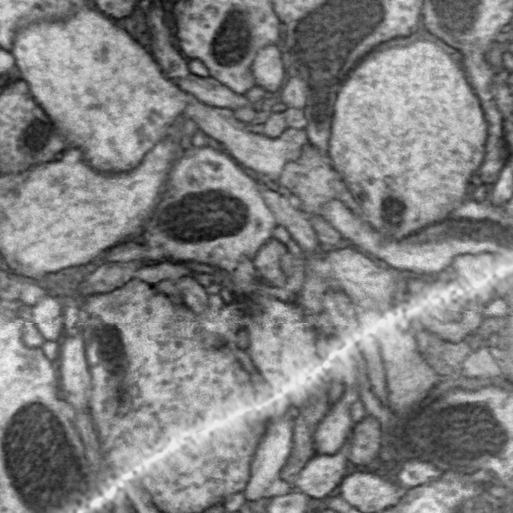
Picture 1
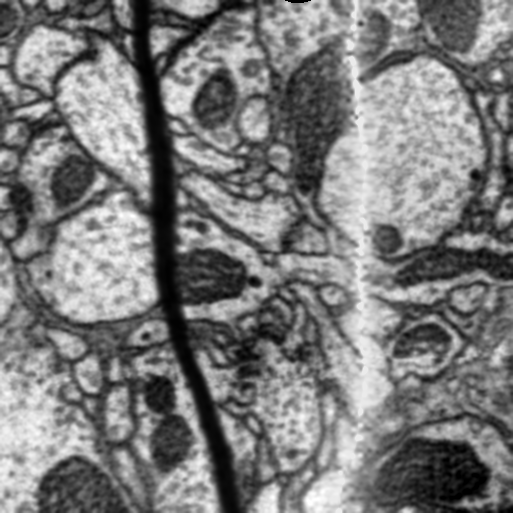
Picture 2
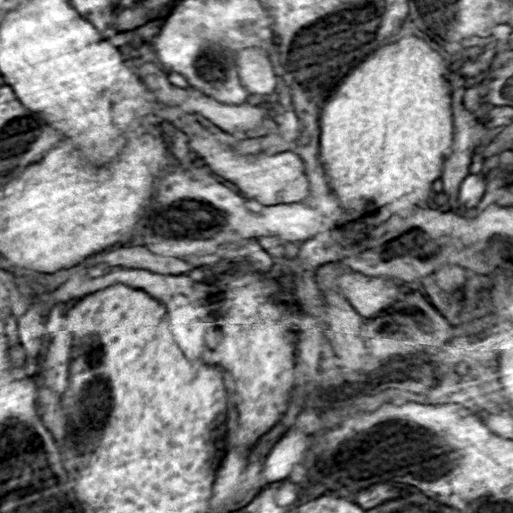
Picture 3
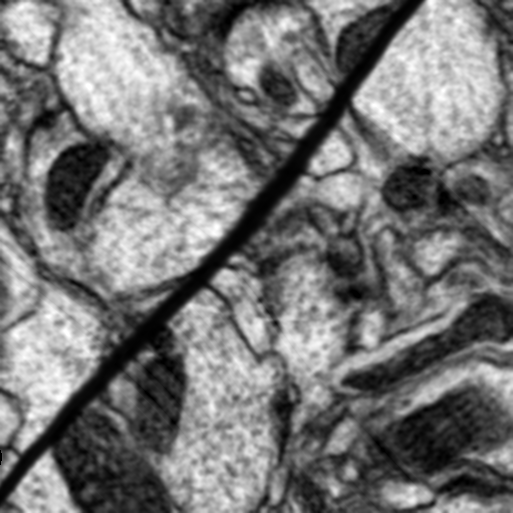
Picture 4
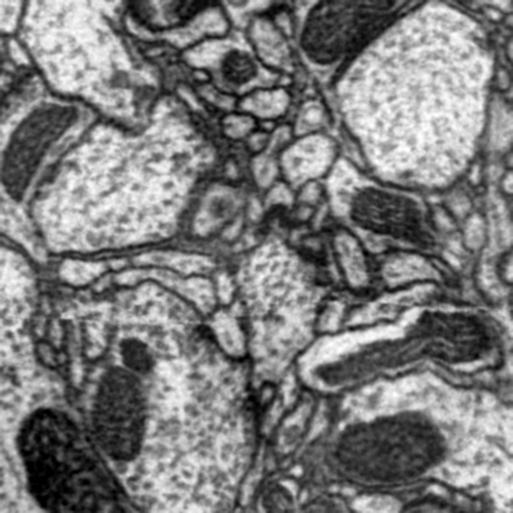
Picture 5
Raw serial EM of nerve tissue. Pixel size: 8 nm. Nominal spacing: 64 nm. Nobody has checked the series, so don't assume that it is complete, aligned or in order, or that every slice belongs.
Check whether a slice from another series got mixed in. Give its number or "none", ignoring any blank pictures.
none

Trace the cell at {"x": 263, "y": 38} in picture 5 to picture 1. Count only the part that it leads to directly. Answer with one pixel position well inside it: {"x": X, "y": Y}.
{"x": 269, "y": 71}

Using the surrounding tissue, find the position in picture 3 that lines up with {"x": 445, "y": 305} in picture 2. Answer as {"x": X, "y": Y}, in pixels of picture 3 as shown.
{"x": 429, "y": 290}

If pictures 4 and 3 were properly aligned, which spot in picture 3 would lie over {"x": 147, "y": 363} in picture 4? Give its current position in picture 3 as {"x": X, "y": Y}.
{"x": 81, "y": 384}

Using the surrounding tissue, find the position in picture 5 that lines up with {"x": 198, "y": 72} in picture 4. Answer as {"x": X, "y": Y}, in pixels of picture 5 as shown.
{"x": 159, "y": 55}

